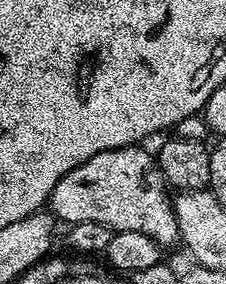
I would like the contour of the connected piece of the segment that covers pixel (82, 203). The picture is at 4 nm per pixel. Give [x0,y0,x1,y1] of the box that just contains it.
[47,146,180,245]

